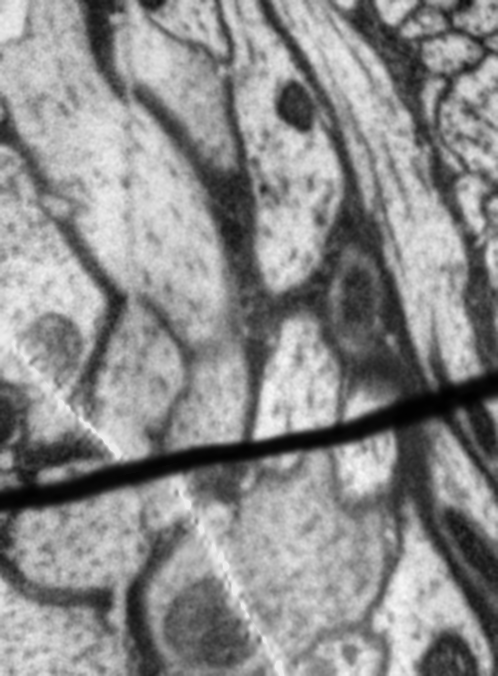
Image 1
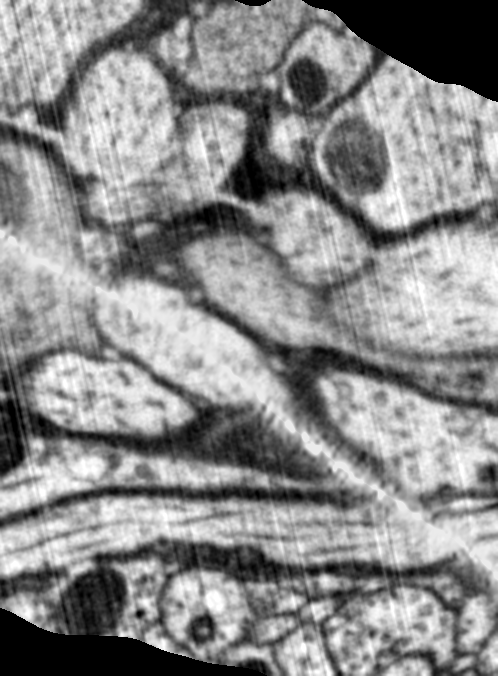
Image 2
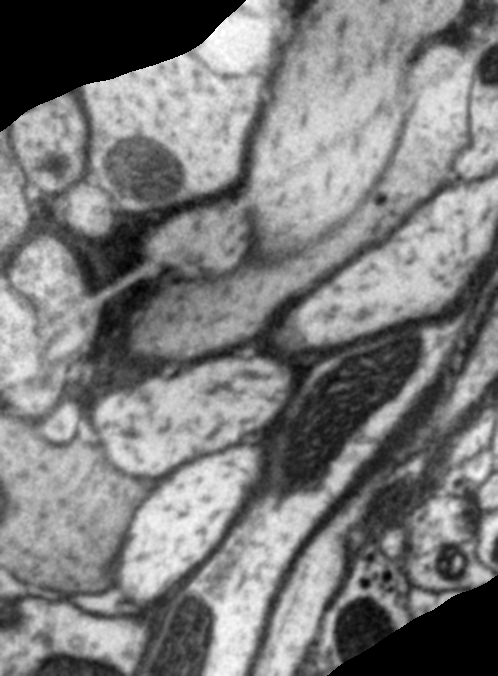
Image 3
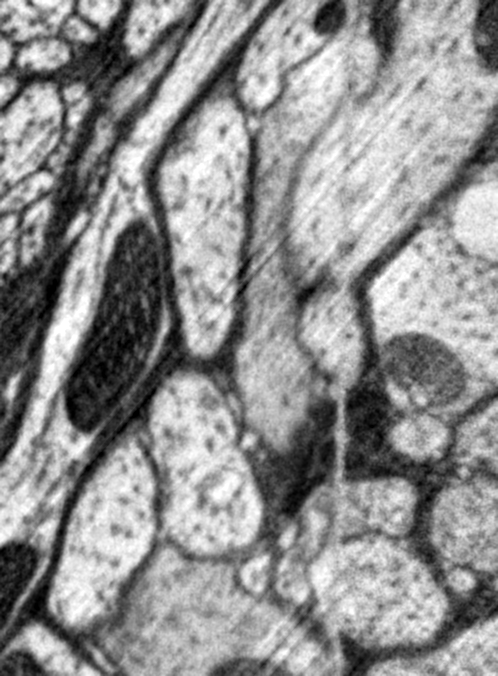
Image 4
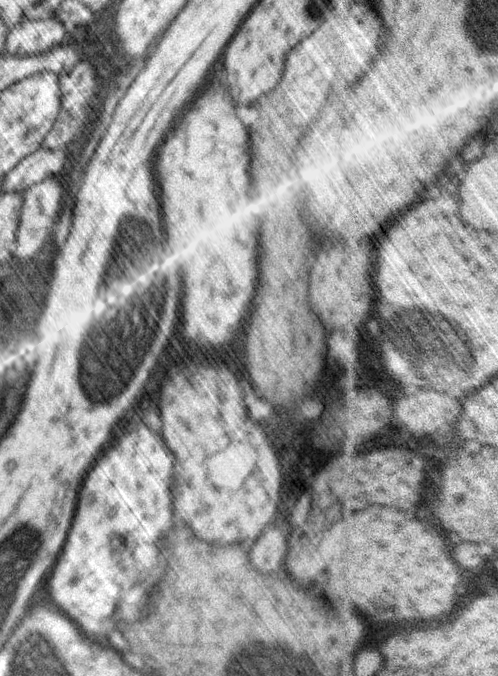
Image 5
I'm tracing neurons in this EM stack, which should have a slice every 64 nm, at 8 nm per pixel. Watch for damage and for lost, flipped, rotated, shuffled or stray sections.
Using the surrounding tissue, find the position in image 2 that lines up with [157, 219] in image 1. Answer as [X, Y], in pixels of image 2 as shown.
[434, 305]

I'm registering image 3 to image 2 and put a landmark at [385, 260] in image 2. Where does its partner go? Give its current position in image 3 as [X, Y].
[246, 204]

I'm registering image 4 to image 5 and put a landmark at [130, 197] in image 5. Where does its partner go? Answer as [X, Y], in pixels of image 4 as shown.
[138, 214]

